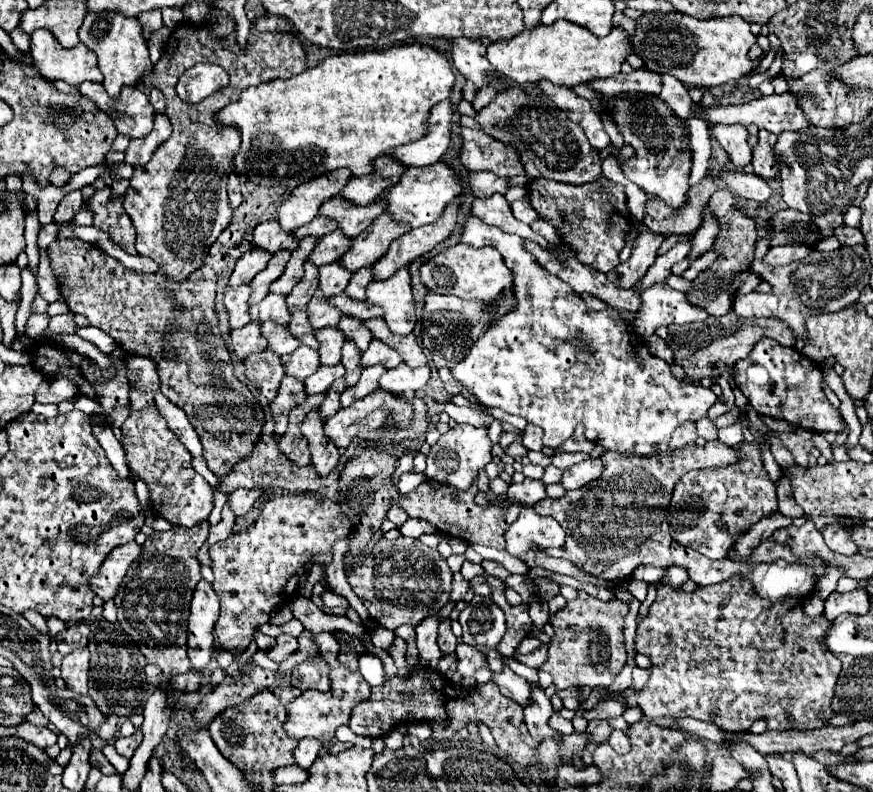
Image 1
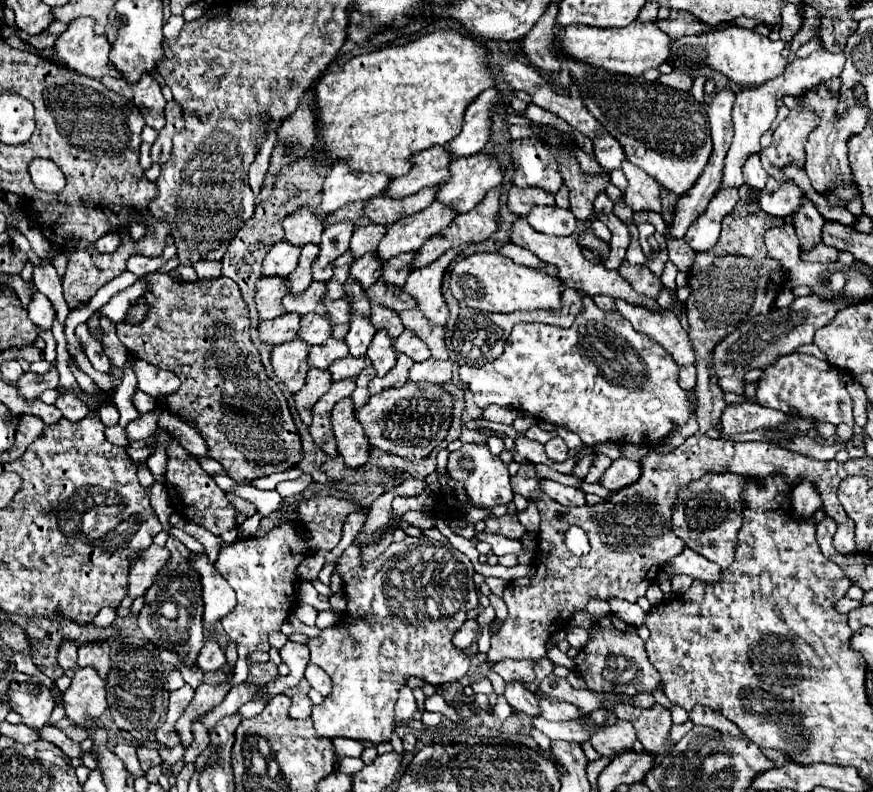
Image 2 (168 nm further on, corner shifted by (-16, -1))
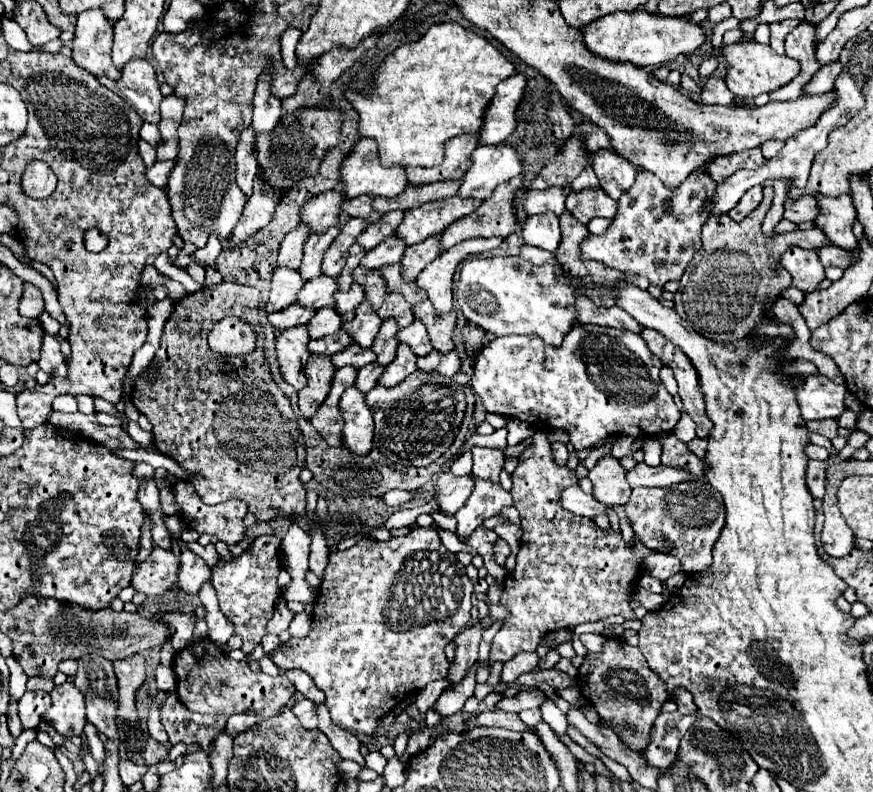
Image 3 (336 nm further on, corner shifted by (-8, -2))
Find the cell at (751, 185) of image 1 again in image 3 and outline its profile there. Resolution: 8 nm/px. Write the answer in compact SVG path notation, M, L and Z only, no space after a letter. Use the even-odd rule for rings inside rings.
M802 197L798 201L792 201L792 199L786 199L784 203L784 217L794 221L794 223L804 223L804 221L814 221L820 207L816 203L814 197Z

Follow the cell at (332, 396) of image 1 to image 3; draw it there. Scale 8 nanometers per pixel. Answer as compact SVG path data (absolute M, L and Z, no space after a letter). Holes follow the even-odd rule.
M372 363L372 365L366 365L364 369L360 369L358 371L358 379L356 379L356 389L360 387L362 393L368 393L378 383L382 371L384 369L378 363Z

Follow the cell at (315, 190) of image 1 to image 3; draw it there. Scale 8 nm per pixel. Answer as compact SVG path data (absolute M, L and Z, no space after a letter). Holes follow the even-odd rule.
M360 139L354 153L342 165L340 183L348 199L358 195L396 197L408 187L408 177L404 167L384 167L380 163L372 139Z

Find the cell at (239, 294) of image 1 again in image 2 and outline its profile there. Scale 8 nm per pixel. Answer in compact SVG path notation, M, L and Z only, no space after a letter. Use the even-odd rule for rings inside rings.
M260 278L260 282L256 282L256 310L260 314L260 320L272 320L284 314L280 300L286 294L288 292L282 278Z

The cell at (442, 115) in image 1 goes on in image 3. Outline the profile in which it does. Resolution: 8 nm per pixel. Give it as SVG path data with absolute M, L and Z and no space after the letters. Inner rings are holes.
M518 73L502 81L496 89L496 95L486 109L484 127L480 129L480 145L498 145L516 131L516 109L524 97L528 77Z

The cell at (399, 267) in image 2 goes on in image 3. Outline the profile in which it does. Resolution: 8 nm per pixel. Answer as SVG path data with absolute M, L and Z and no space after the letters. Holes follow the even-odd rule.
M434 235L434 237L428 237L424 243L418 243L418 245L410 245L404 253L404 259L402 259L402 269L404 269L404 279L406 281L416 281L416 277L420 275L420 271L430 263L434 261L436 257L442 255L442 249L440 249L440 235Z

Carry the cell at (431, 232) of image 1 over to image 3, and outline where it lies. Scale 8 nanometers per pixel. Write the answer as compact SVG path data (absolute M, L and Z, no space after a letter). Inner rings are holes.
M514 177L496 187L490 199L486 199L472 215L454 221L440 239L442 249L472 239L472 237L508 237L516 231L514 195L522 187L522 177Z

